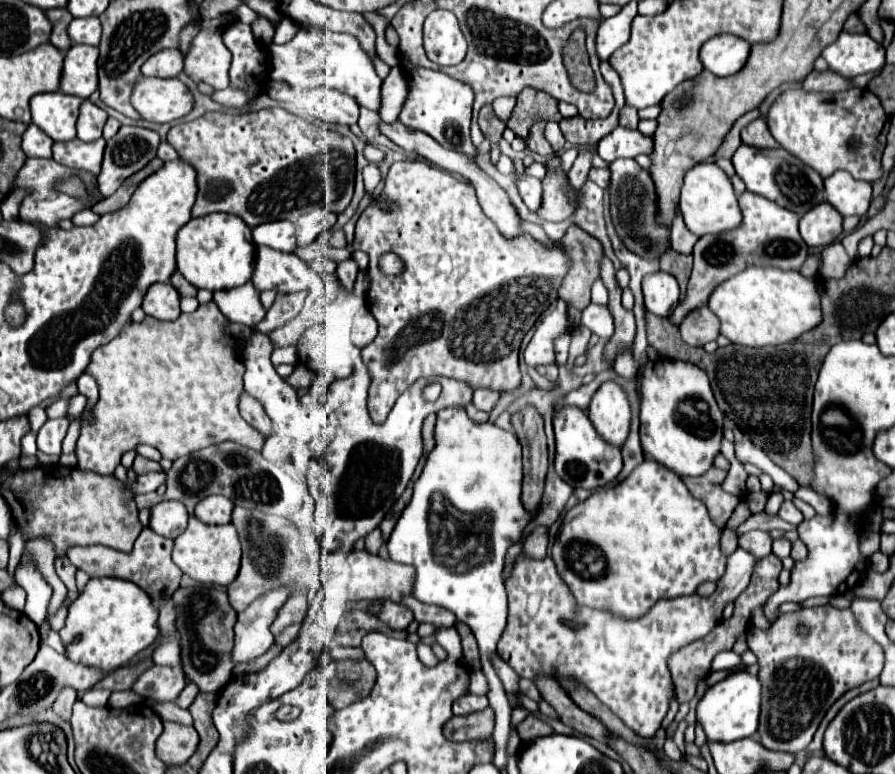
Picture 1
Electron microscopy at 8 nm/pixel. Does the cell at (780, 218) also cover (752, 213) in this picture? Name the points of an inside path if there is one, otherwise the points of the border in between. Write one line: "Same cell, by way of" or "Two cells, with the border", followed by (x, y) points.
Same cell, by way of (762, 209)

